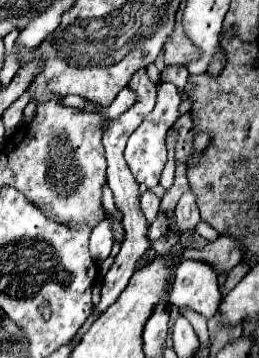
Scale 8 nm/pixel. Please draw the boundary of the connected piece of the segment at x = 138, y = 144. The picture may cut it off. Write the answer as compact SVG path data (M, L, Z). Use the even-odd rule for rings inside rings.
M159 84L159 100L157 100L151 116L147 116L147 120L143 120L143 124L131 134L127 148L125 148L125 162L139 184L145 184L149 188L159 184L161 172L163 172L165 162L167 162L165 134L175 124L175 120L181 116L179 104L181 104L181 96L179 96L177 88L173 84Z

